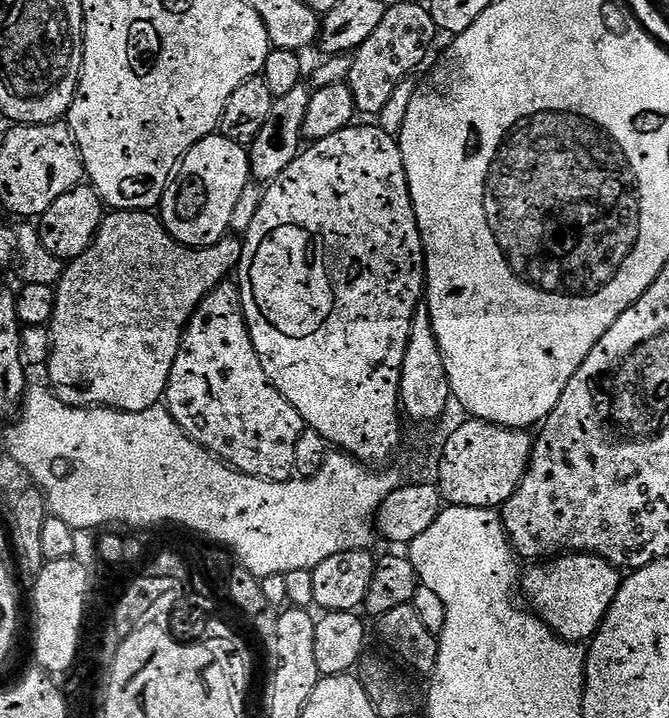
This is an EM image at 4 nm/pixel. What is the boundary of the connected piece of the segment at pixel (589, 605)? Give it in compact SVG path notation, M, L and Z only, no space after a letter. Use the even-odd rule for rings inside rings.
M564 554L529 568L532 569L529 572L527 569L522 576L522 596L528 599L527 607L562 639L591 641L618 594L621 571L608 560L593 554Z

